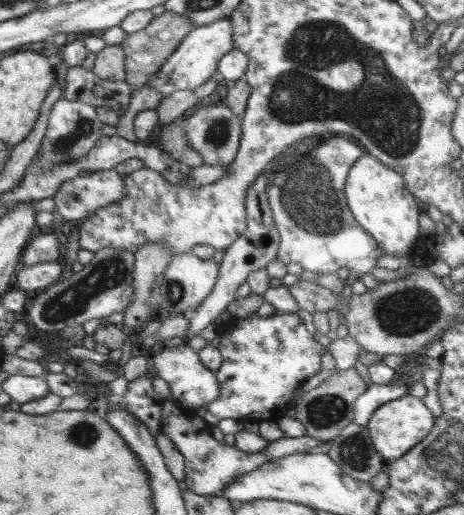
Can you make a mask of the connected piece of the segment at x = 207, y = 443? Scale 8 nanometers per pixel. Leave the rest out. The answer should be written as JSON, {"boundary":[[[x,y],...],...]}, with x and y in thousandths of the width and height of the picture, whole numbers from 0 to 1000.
{"boundary":[[[330,732],[325,750],[351,773],[347,790],[349,839],[377,862],[377,870],[394,883],[399,897],[399,928],[405,951],[429,963],[474,963],[483,953],[532,920],[580,891],[597,891],[625,882],[670,878],[675,874],[698,874],[700,860],[670,850],[666,845],[627,850],[612,849],[606,854],[580,856],[580,866],[563,882],[528,882],[515,870],[491,866],[483,858],[468,856],[457,845],[457,827],[429,810],[416,798],[399,796],[371,775],[371,761],[358,738],[347,732]]]}

